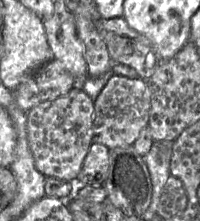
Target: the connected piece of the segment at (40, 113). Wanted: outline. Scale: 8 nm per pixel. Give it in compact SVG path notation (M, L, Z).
M74 86L65 96L34 106L26 116L28 144L36 169L45 177L72 181L92 144L94 101Z

